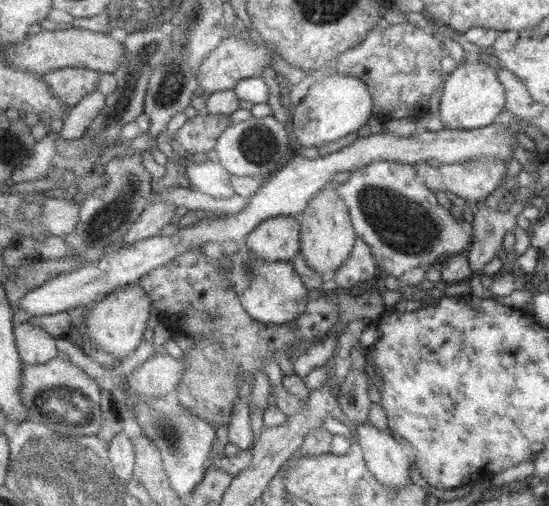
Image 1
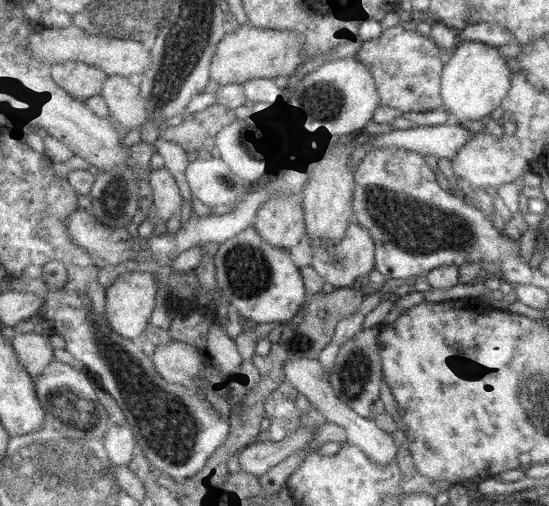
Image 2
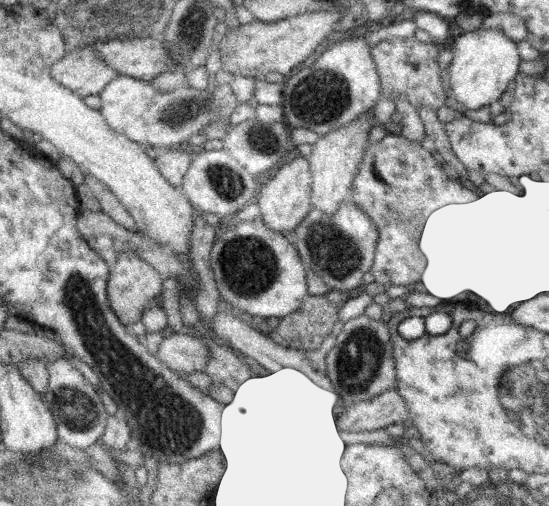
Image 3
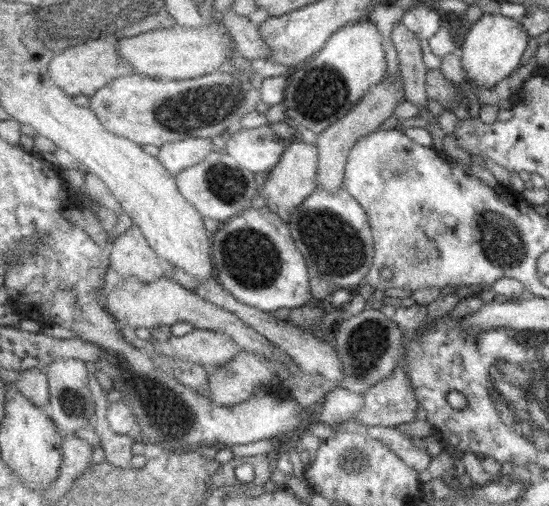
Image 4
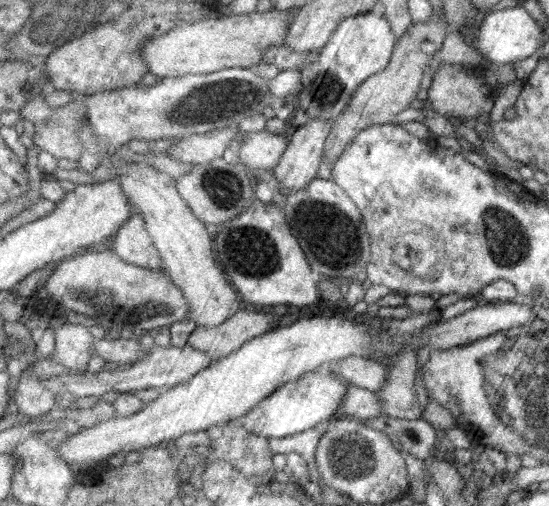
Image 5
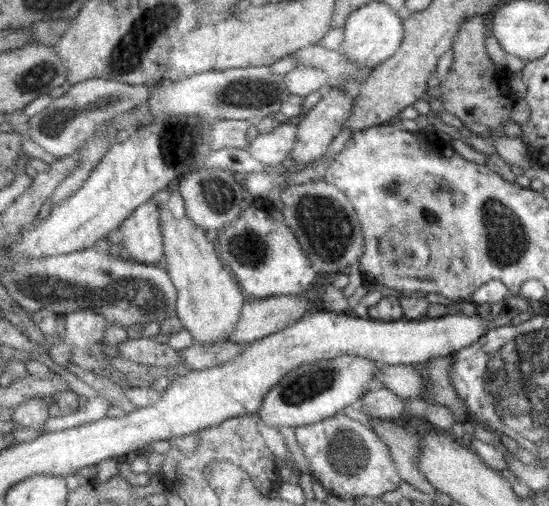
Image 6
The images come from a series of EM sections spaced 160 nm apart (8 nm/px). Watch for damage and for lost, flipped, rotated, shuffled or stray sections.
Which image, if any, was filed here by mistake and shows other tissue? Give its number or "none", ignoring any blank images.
none

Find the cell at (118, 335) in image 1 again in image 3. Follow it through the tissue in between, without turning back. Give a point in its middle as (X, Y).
(134, 283)

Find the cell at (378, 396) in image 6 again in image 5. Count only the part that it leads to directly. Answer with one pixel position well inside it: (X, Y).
(360, 404)

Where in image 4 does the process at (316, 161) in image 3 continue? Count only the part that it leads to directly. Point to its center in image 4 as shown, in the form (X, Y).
(378, 103)

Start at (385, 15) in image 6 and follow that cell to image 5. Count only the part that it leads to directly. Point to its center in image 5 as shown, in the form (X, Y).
(362, 44)

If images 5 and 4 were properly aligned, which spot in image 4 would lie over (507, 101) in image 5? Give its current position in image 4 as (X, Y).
(507, 101)

